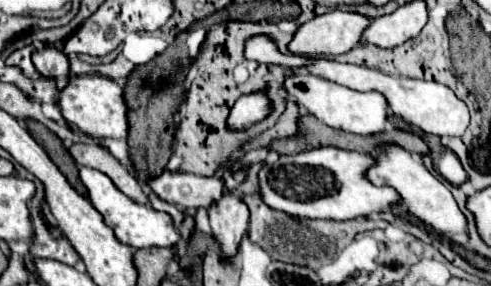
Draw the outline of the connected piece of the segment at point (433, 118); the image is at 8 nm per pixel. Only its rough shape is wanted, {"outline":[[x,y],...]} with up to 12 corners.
{"outline":[[249,37],[245,59],[355,91],[379,91],[395,115],[437,137],[463,135],[469,111],[437,81],[387,77],[323,57],[283,55]]}

